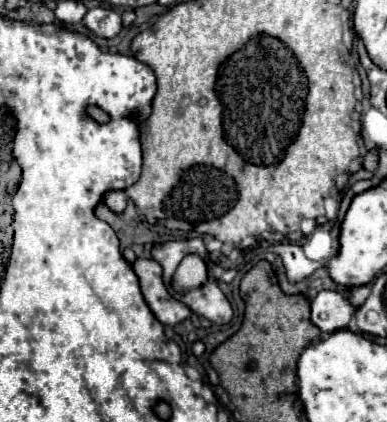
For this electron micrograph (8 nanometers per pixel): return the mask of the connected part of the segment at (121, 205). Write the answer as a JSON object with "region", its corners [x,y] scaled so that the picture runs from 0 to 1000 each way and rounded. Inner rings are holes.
{"region":[[[318,450],[282,455],[282,460],[271,464],[271,483],[276,483],[276,493],[282,493],[287,502],[297,502],[297,507],[318,507],[323,493],[328,493],[328,464],[323,464]]]}

